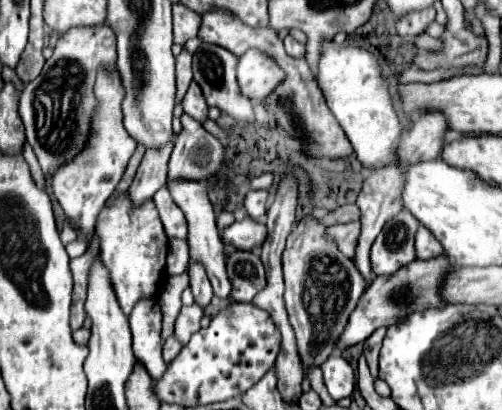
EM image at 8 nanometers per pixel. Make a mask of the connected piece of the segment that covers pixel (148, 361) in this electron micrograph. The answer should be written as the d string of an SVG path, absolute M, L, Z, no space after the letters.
M156 298L140 300L130 314L130 330L132 330L132 350L136 360L146 368L146 372L158 380L166 370L166 362L162 358L162 314Z

